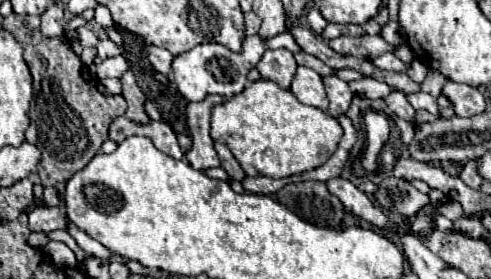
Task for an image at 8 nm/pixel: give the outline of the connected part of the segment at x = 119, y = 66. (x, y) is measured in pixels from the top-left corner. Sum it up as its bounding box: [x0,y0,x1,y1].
[90,55,128,79]

